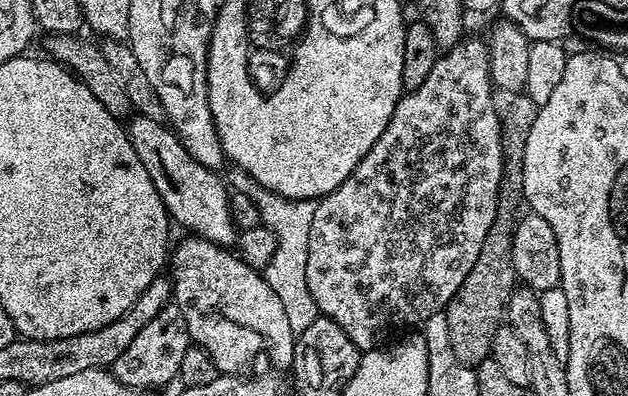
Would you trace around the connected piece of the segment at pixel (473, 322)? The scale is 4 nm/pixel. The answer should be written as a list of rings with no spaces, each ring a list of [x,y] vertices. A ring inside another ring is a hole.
[[[491,239],[486,241],[481,255],[477,257],[477,263],[473,263],[473,271],[469,271],[465,283],[445,310],[449,325],[449,341],[456,362],[460,366],[478,367],[481,362],[491,357],[491,344],[504,320],[505,310],[513,293],[510,285],[516,284],[516,281],[515,270],[511,268],[510,244],[496,244]]]

